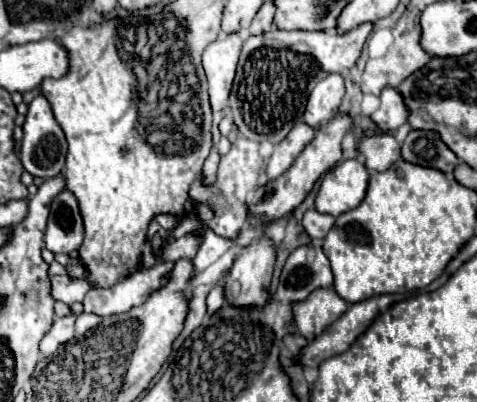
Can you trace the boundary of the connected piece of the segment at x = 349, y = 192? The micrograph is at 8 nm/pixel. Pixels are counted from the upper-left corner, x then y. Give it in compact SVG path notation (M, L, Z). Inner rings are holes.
M344 160L322 178L316 194L316 210L340 216L356 208L368 190L368 168L360 160Z

